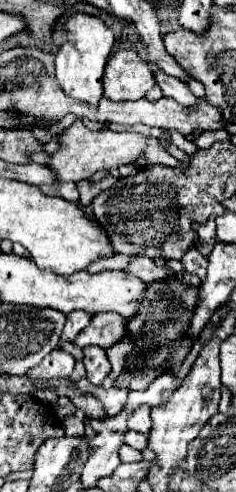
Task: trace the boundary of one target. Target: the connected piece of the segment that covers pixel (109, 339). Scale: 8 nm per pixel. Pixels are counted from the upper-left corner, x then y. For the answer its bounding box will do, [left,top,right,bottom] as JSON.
[74,312,126,348]

